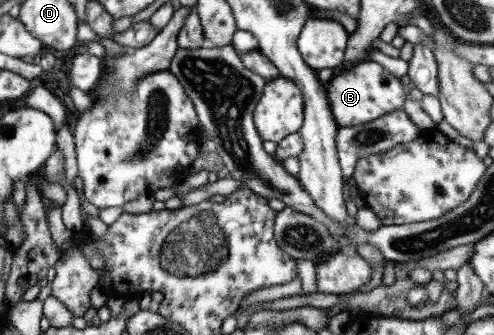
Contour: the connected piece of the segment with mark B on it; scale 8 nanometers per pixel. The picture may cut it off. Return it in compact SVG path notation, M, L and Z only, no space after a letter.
M366 59L349 65L346 69L335 70L324 89L336 125L352 127L365 124L385 113L402 108L404 89L408 87L402 85L400 80L378 63Z

